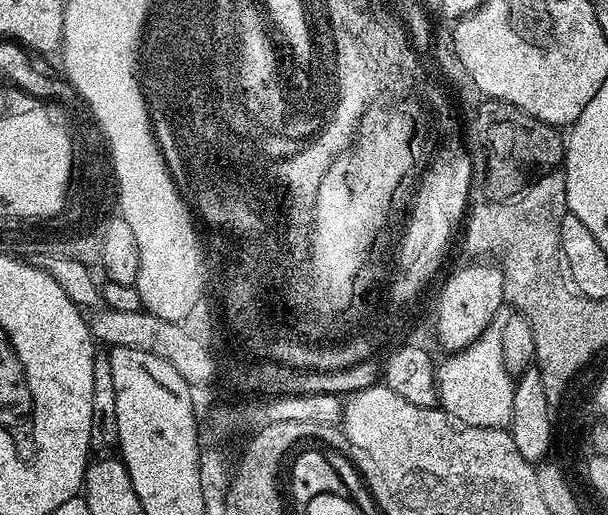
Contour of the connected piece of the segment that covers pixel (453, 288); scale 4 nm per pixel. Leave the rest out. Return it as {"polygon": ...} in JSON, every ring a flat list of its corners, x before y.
{"polygon":[[478,260,475,266,462,266,442,286,438,294,438,338,447,346,447,351,457,352,466,350,482,333,491,326,498,314,498,309,504,306,503,290,505,280,502,278,502,271,497,265,485,266,486,262]]}

